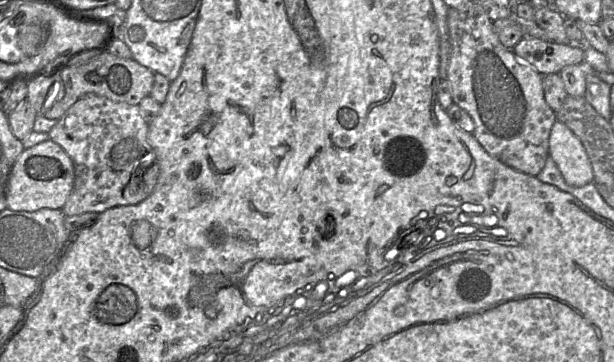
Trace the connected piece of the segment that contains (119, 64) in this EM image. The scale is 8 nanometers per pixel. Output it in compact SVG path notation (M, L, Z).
M101 49L87 56L78 56L69 62L61 71L61 78L65 87L65 95L63 99L46 110L44 116L50 120L59 120L68 109L86 94L93 93L98 96L105 97L114 102L123 102L130 105L138 105L141 100L150 95L154 84L154 72L149 68L139 64L133 58L119 58L109 51Z

